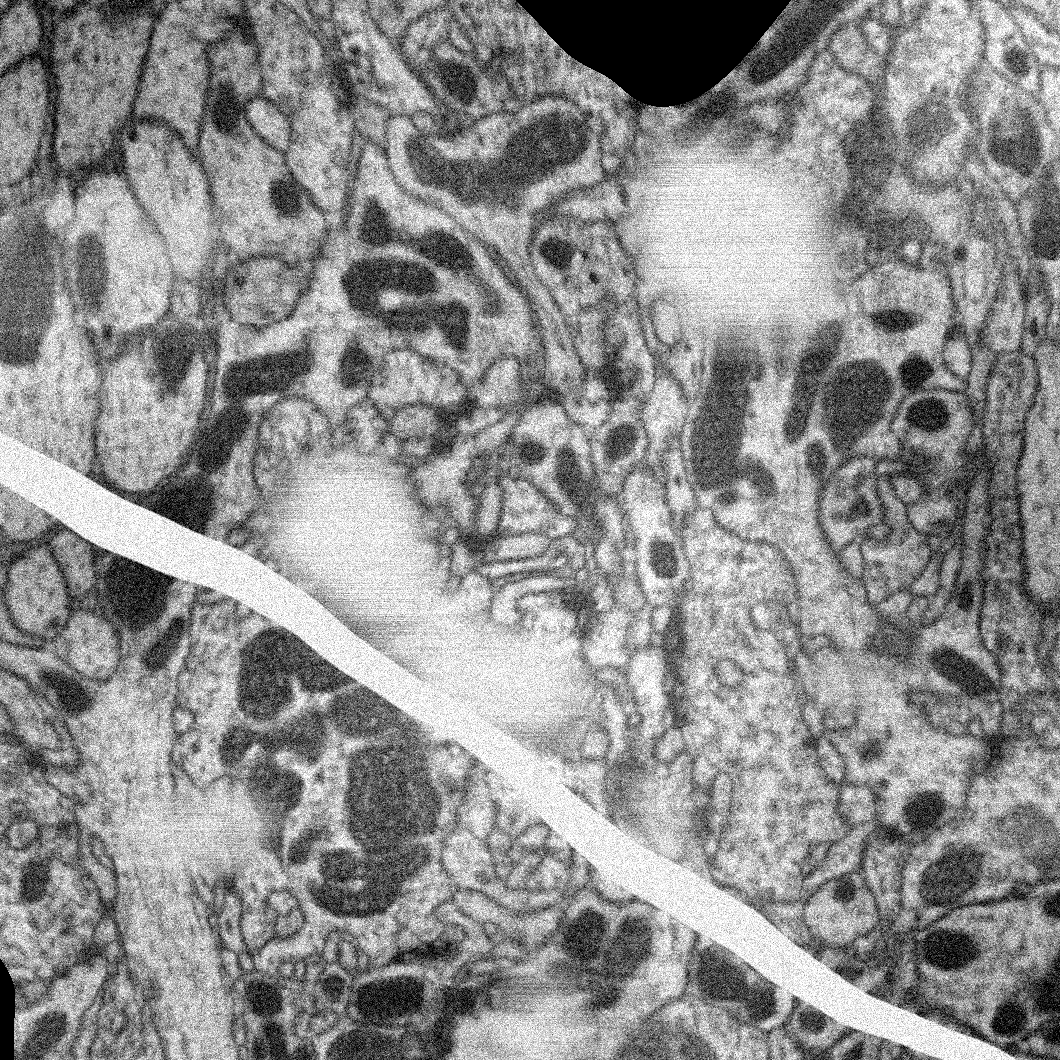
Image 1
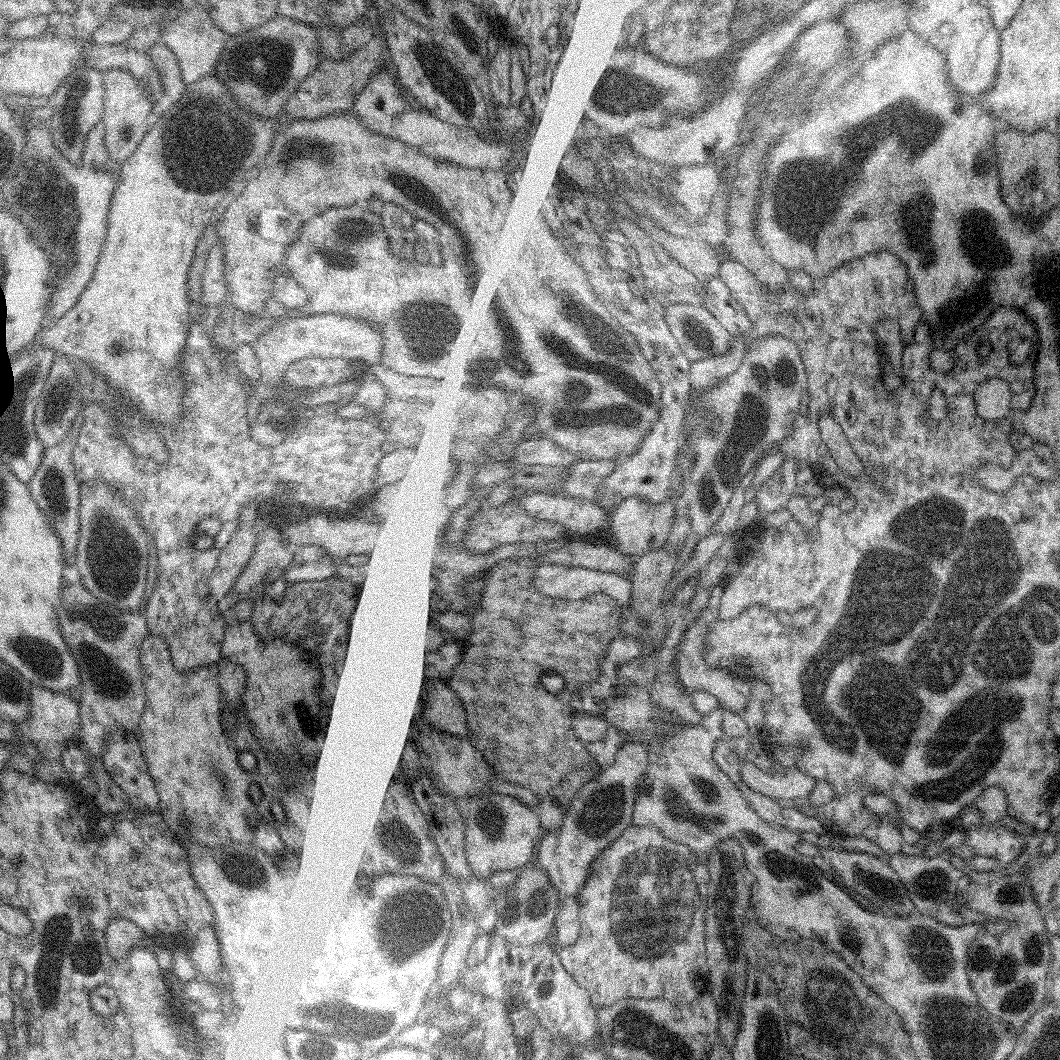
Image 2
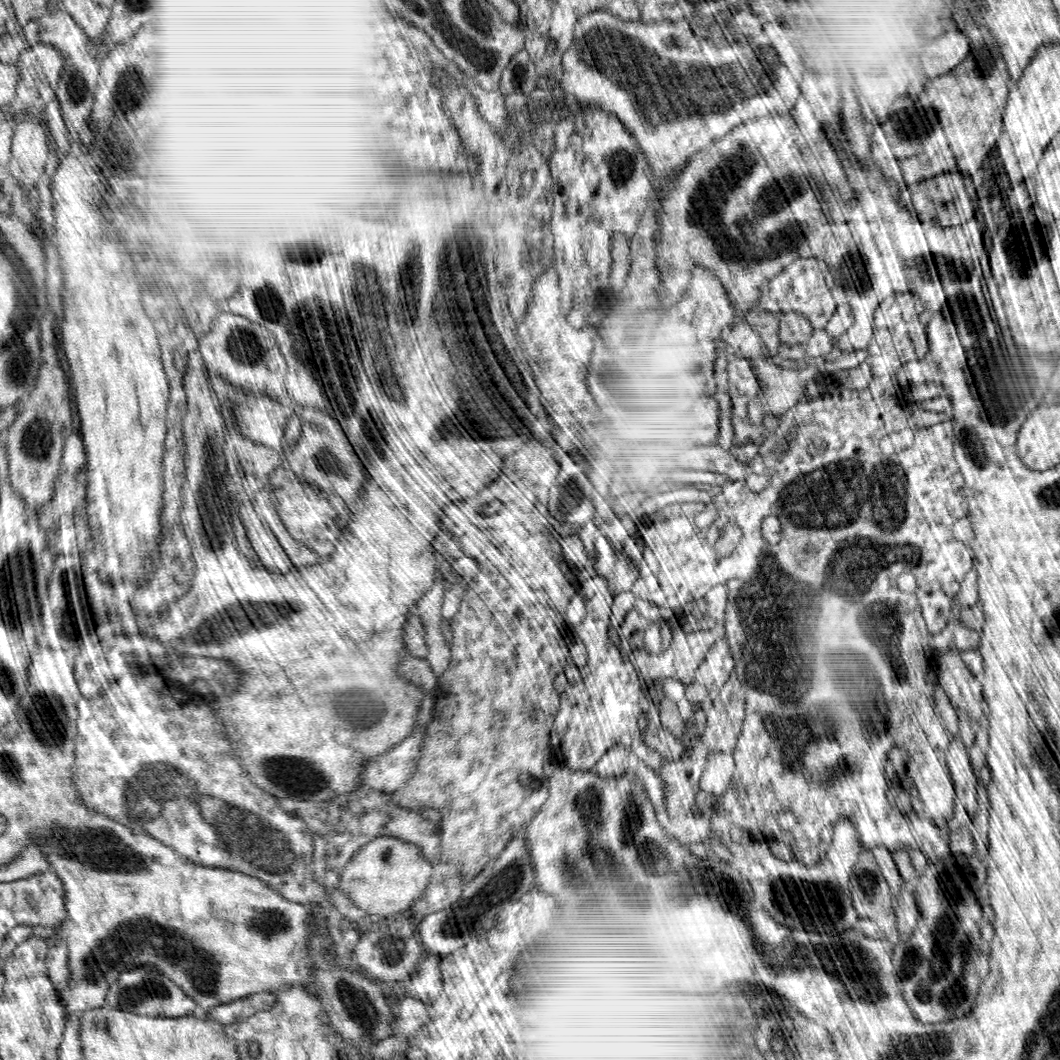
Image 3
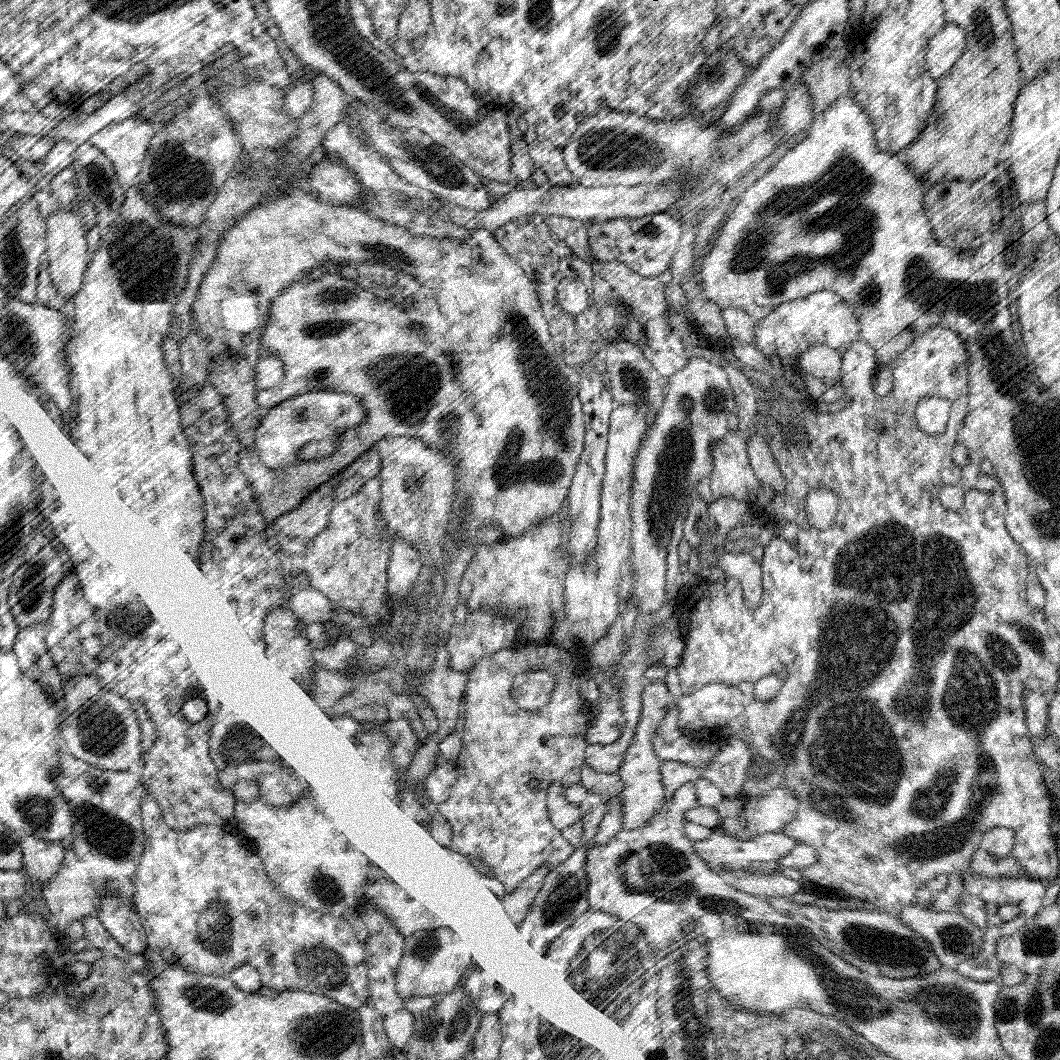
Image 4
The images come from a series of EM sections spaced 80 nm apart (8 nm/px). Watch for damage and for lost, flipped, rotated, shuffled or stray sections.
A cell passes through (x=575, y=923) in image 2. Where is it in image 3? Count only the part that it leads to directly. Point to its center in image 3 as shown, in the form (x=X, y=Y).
(x=426, y=986)

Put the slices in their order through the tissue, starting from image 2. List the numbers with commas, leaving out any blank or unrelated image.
2, 4, 1, 3

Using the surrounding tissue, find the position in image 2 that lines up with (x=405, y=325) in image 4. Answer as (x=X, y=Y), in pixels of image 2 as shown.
(x=422, y=274)

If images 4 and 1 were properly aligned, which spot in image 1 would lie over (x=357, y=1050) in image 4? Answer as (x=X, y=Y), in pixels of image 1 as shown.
(x=927, y=965)

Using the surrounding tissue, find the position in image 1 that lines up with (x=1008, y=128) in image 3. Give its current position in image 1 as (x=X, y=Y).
(x=204, y=205)

